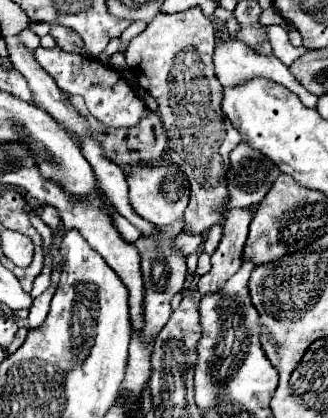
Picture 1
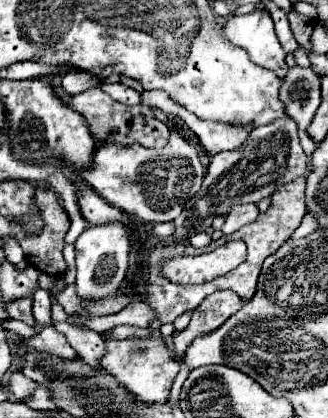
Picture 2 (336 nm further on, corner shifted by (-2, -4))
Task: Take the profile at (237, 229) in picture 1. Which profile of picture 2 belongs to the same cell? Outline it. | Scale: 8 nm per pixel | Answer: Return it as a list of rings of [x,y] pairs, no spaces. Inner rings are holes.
[[[218,291],[208,295],[194,311],[190,325],[174,335],[174,359],[182,361],[182,355],[186,353],[186,347],[190,347],[190,341],[196,337],[208,335],[210,331],[216,331],[230,315],[240,311],[244,301],[234,291]]]

